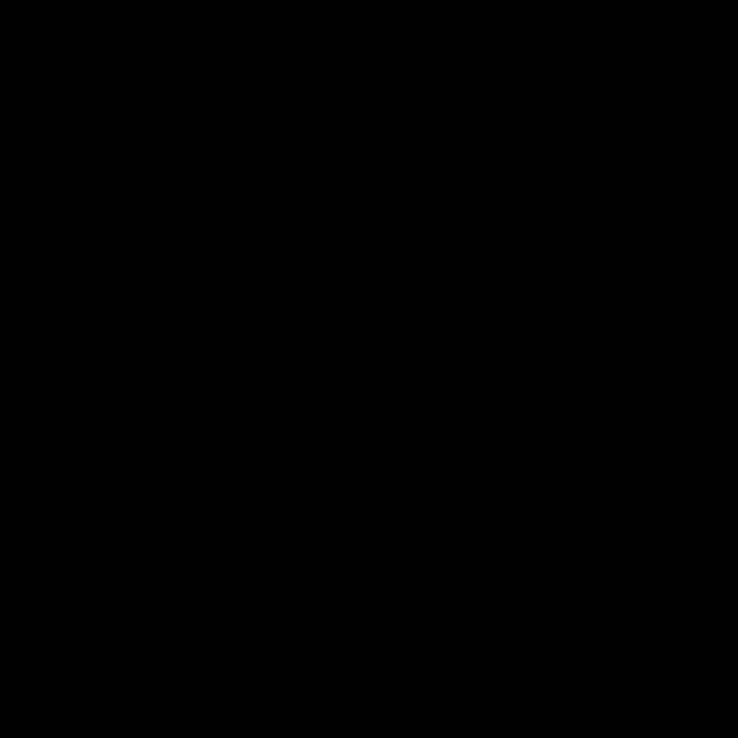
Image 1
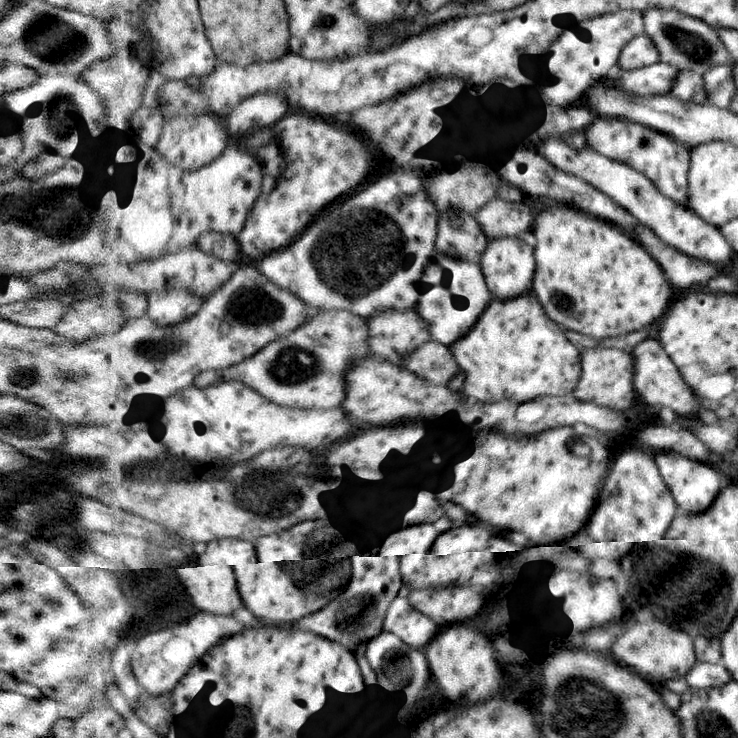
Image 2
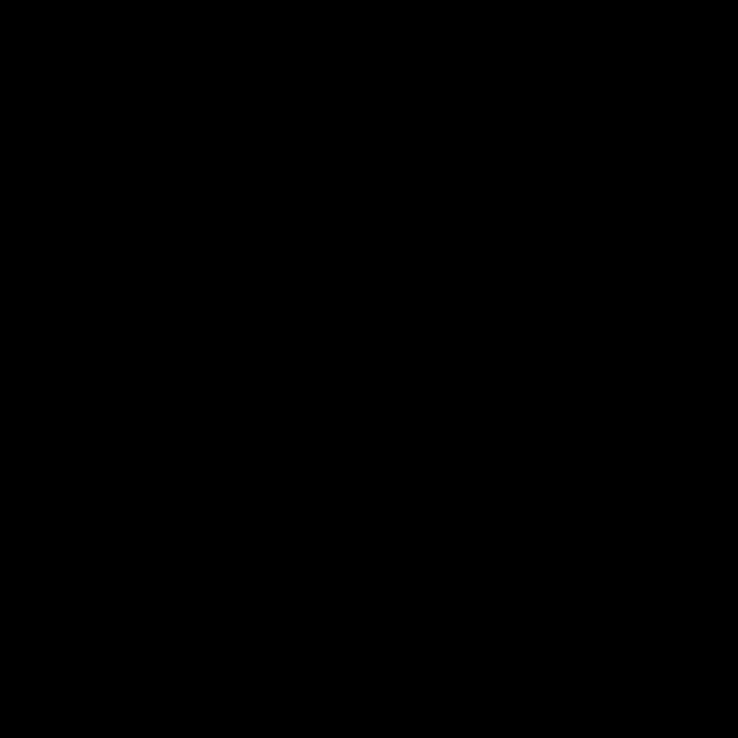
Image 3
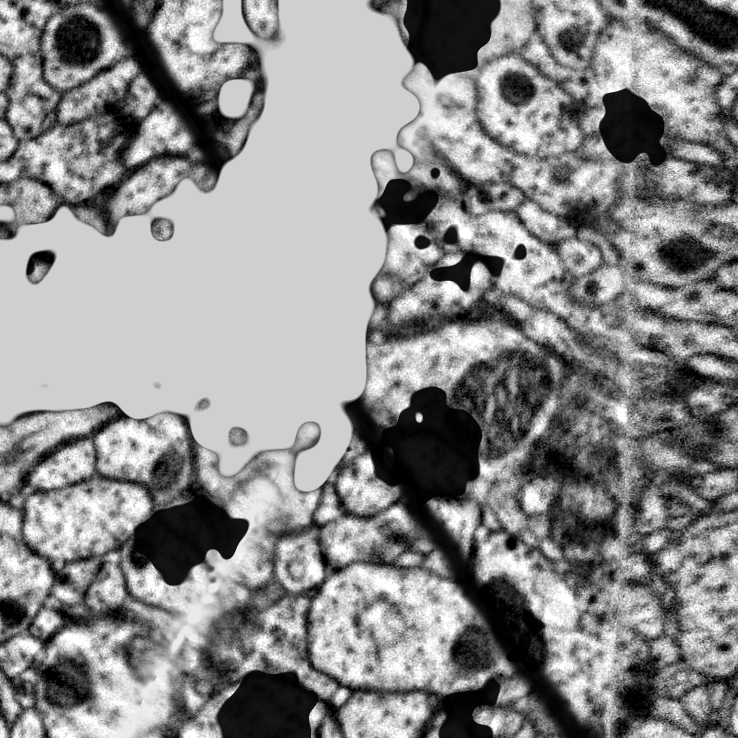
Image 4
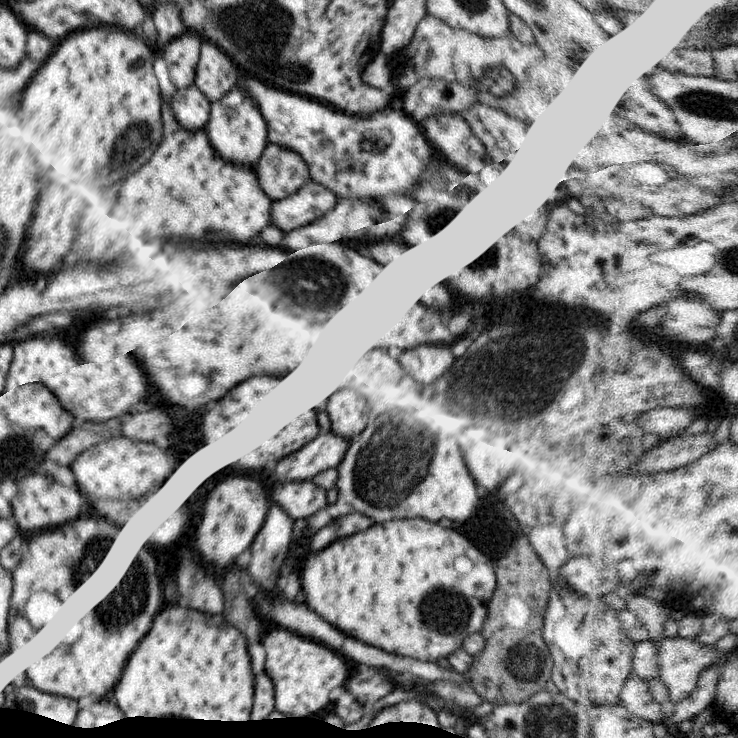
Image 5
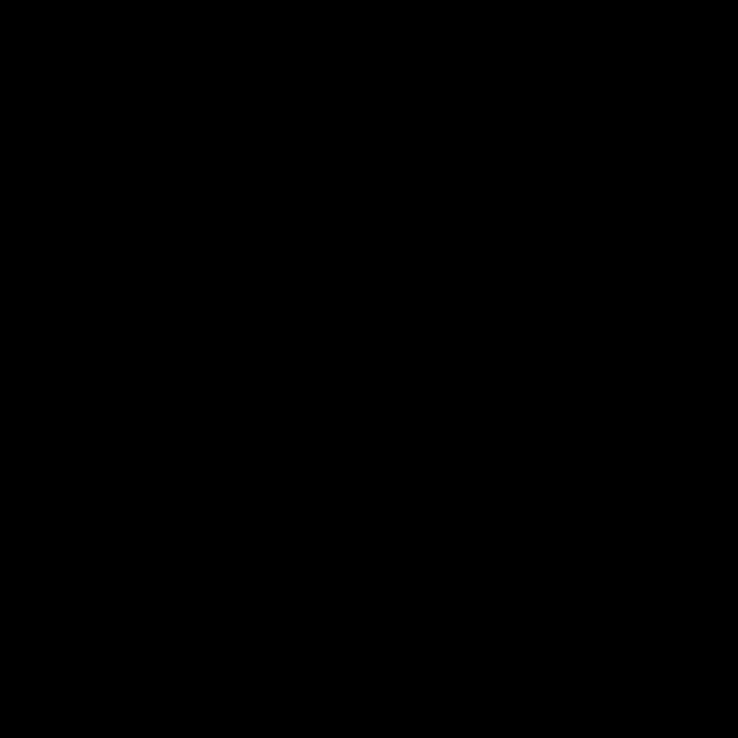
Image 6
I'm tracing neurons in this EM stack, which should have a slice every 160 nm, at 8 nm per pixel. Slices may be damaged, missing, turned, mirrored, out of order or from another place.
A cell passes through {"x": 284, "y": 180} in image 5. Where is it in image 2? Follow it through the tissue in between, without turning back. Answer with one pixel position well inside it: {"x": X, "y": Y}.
{"x": 394, "y": 333}

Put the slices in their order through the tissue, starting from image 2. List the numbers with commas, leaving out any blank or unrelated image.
2, 5, 4

